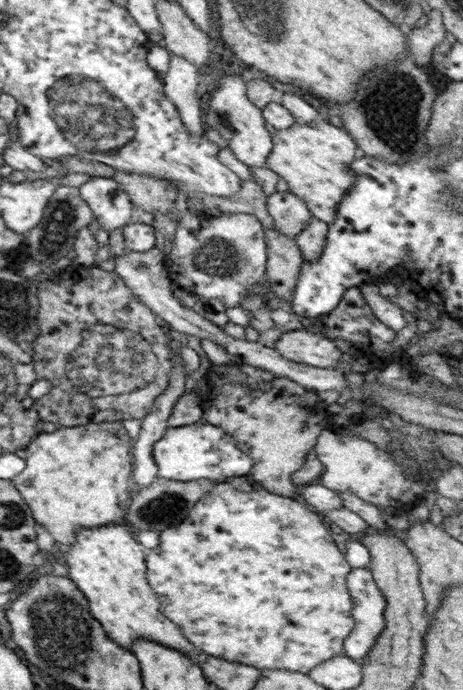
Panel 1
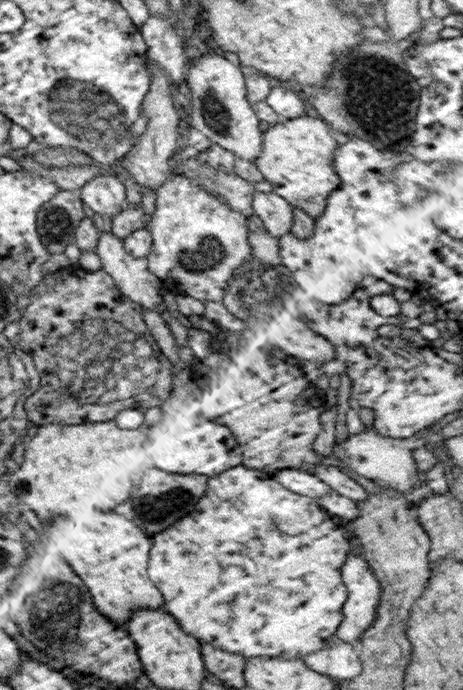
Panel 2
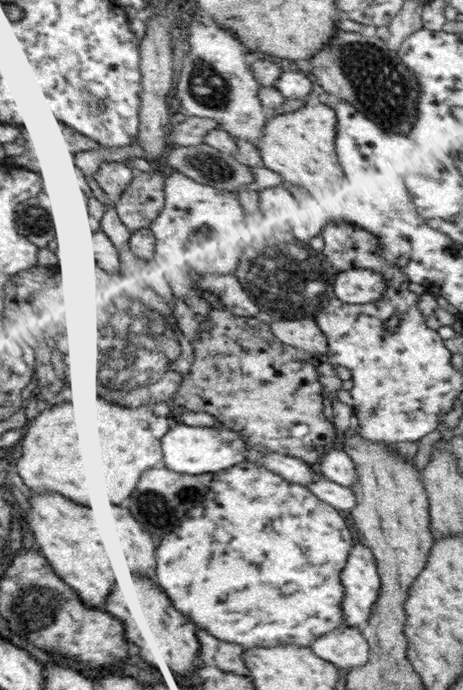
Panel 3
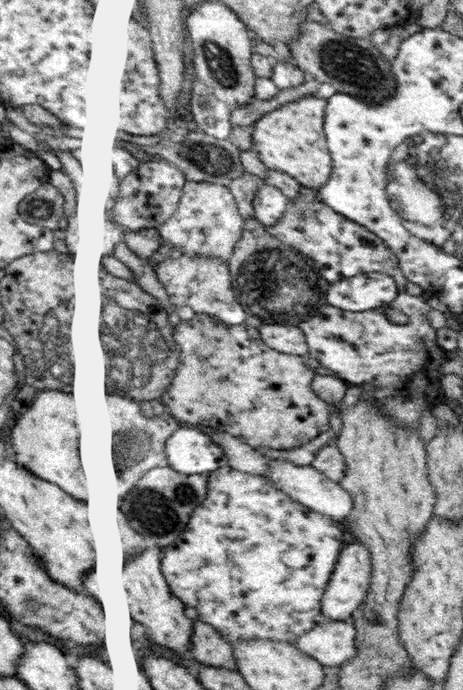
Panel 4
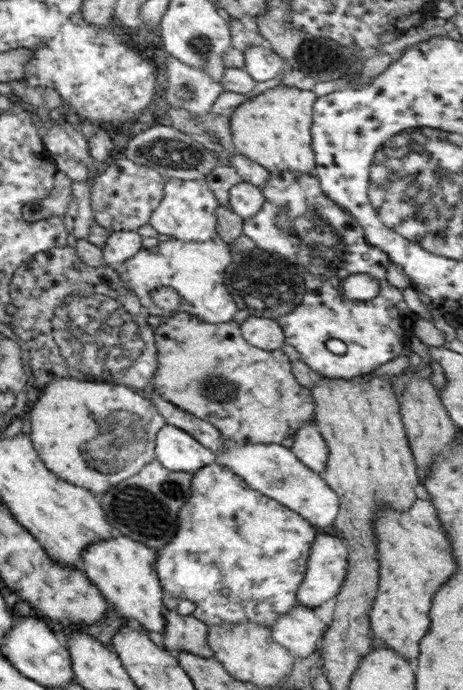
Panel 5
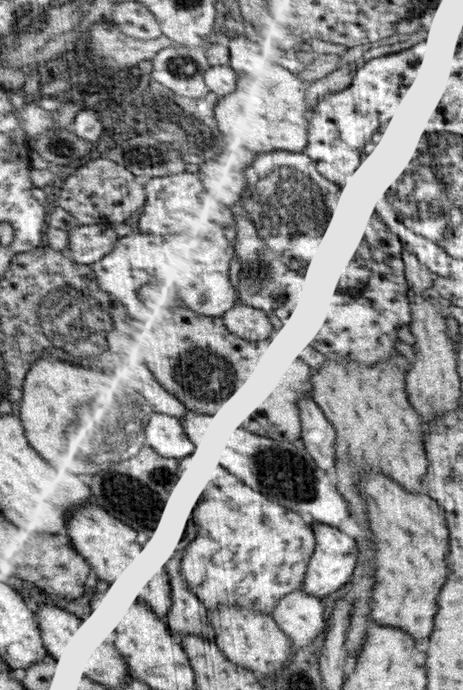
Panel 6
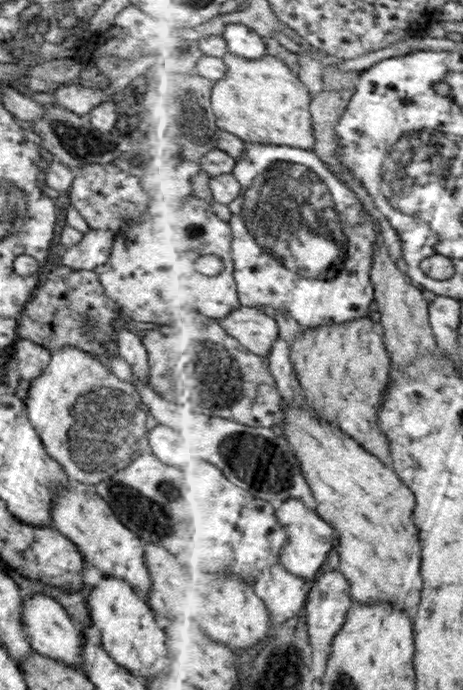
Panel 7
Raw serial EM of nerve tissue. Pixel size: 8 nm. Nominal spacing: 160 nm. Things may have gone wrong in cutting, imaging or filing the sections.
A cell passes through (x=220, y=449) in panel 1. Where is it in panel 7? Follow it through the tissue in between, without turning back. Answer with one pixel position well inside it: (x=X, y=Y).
(x=166, y=445)

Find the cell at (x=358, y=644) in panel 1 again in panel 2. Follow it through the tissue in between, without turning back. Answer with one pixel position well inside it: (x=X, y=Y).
(x=364, y=593)

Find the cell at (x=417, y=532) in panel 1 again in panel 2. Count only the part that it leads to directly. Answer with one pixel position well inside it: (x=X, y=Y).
(x=445, y=519)

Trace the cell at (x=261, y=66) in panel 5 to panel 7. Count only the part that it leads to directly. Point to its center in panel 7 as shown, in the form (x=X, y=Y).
(x=241, y=40)

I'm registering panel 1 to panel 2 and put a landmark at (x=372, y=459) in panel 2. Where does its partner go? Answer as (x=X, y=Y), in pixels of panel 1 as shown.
(x=367, y=464)

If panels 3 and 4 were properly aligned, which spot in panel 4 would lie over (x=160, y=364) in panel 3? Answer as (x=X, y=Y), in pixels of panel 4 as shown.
(x=157, y=370)

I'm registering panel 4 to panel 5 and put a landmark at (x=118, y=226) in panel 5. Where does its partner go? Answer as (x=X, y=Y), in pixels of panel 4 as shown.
(x=131, y=226)

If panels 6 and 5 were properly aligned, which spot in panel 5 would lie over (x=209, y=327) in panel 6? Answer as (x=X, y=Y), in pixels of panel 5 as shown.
(x=214, y=335)

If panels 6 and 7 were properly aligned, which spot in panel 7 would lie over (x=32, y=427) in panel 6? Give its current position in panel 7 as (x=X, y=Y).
(x=42, y=433)

